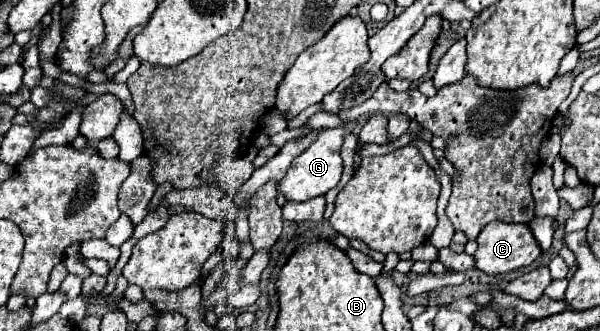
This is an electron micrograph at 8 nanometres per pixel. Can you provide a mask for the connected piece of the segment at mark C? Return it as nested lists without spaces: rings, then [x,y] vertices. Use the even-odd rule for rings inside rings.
[[[490,222],[476,238],[476,242],[478,242],[478,250],[474,254],[476,268],[486,274],[500,274],[500,272],[510,272],[510,270],[528,266],[542,254],[542,248],[538,246],[534,234],[530,232],[530,226],[520,226],[520,224]]]

